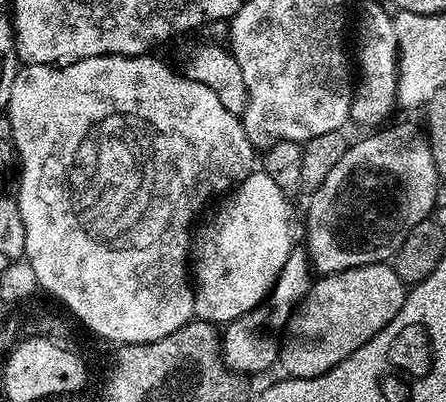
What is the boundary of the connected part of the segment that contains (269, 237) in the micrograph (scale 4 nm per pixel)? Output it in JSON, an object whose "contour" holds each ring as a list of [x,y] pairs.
{"contour":[[[264,169],[254,170],[246,179],[242,179],[232,191],[228,192],[220,200],[221,203],[217,207],[217,212],[206,221],[205,224],[198,226],[191,235],[191,279],[195,284],[193,287],[193,313],[200,322],[212,323],[214,325],[224,325],[235,321],[239,317],[243,317],[247,313],[251,313],[251,309],[255,309],[263,300],[269,296],[270,289],[275,285],[275,281],[279,277],[279,269],[283,269],[287,257],[293,252],[295,240],[293,240],[293,227],[289,224],[289,203],[287,200],[287,192],[279,189],[279,185],[275,185],[275,181],[271,181],[271,177]]]}

